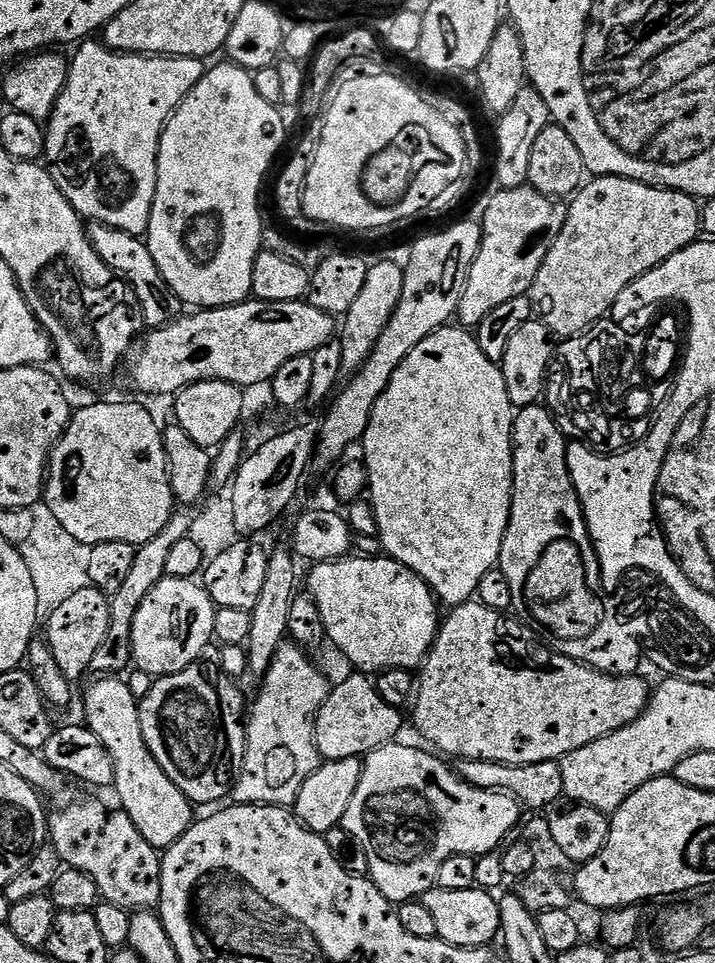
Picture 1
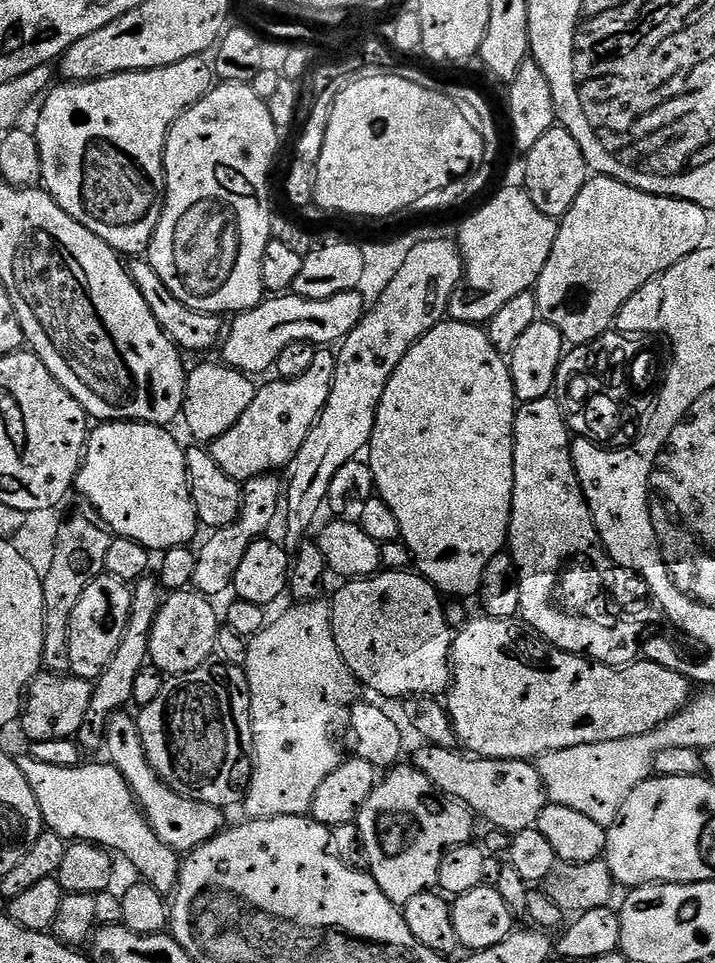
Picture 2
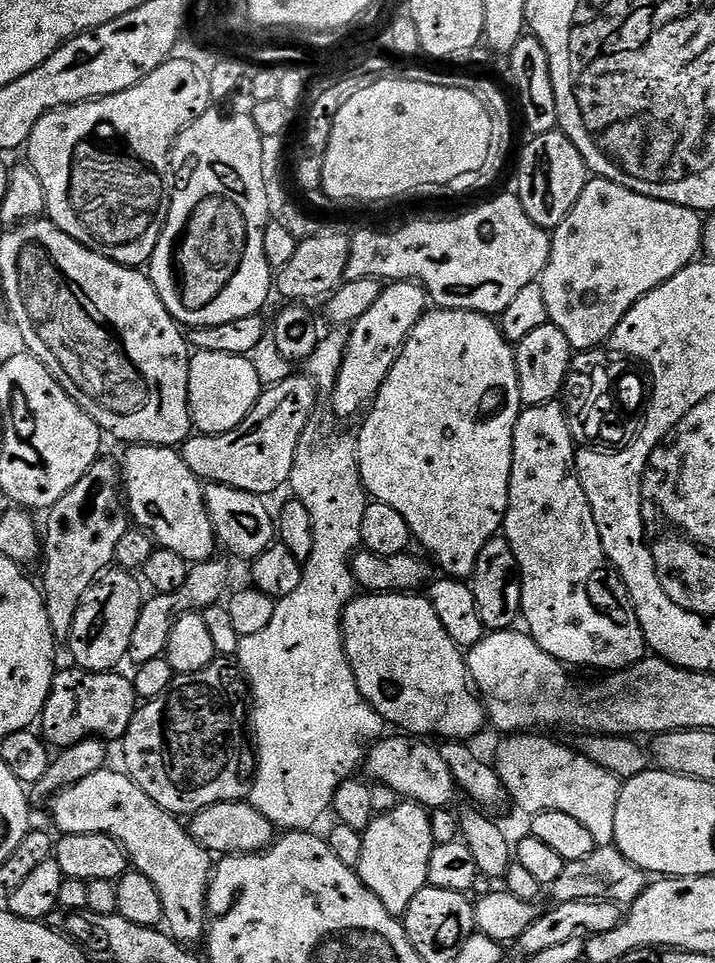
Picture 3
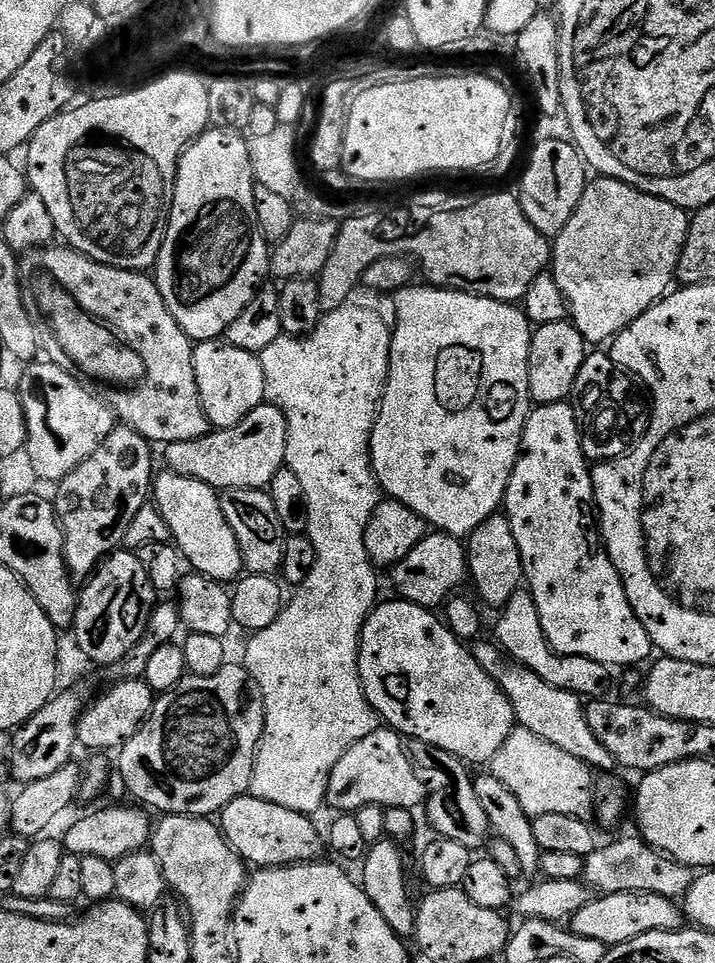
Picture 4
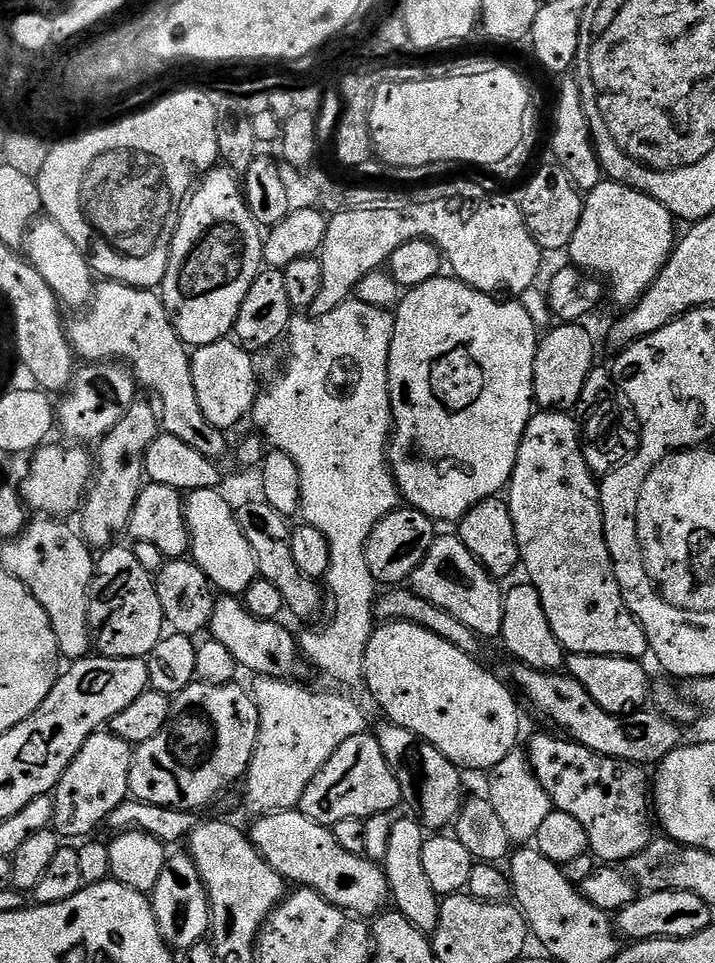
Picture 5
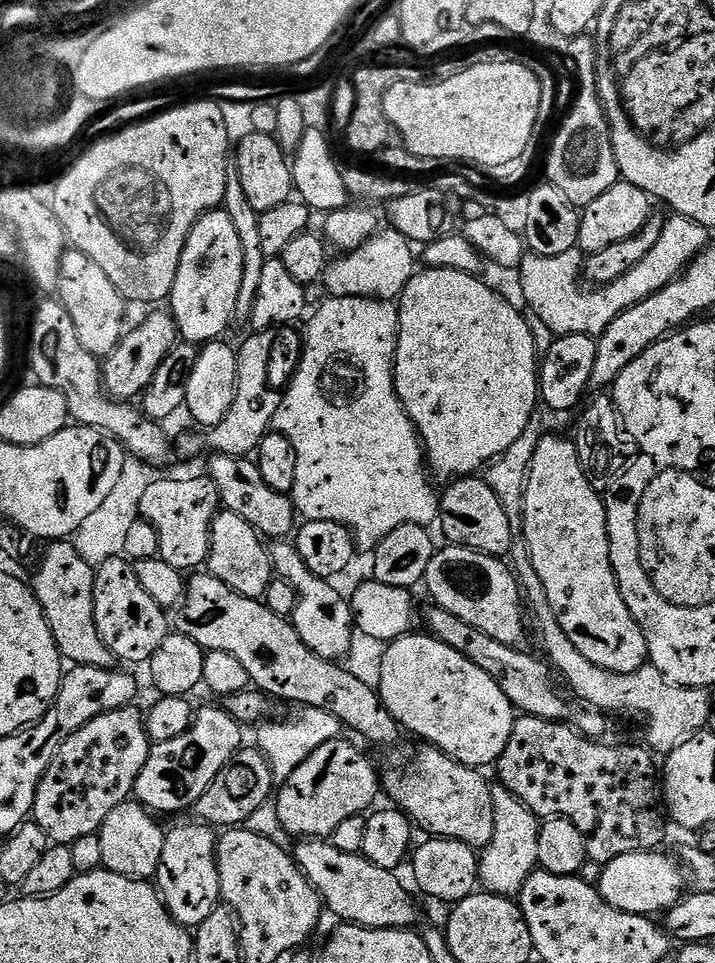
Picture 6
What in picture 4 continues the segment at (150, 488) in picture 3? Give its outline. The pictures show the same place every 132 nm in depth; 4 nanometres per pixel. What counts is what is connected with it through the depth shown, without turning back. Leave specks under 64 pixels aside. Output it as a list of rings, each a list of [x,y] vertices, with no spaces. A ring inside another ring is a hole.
[[[161,471],[154,480],[154,503],[170,526],[171,543],[184,556],[187,567],[193,573],[221,582],[235,582],[245,571],[242,550],[226,514],[222,514],[220,492],[198,482],[194,478],[180,476],[177,472]]]

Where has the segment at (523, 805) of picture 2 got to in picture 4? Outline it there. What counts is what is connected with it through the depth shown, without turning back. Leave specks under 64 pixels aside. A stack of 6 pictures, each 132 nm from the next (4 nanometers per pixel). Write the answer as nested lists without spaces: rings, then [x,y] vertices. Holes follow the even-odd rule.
[[[381,726],[374,730],[374,734],[366,734],[366,738],[362,738],[362,742],[354,742],[354,746],[350,746],[350,750],[346,750],[346,754],[342,754],[342,758],[338,758],[338,766],[334,766],[328,779],[326,804],[329,809],[337,808],[335,811],[340,814],[355,814],[361,808],[375,804],[383,809],[400,807],[416,810],[419,804],[421,807],[427,801],[429,795],[429,785],[416,765],[413,764],[412,758],[408,754],[405,737],[394,731],[393,728]]]

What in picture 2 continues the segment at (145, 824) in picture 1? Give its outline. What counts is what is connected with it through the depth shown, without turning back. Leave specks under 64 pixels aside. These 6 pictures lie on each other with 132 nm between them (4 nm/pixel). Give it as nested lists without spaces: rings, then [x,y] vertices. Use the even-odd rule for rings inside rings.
[[[121,710],[108,718],[103,743],[103,747],[108,748],[107,759],[120,771],[122,778],[126,778],[132,796],[144,811],[144,816],[150,822],[154,834],[162,838],[162,842],[166,842],[166,846],[170,846],[176,853],[190,853],[224,831],[225,809],[180,796],[173,788],[168,787],[168,783],[161,780],[150,766],[142,746],[139,723],[133,717],[131,720],[128,714],[127,711]]]

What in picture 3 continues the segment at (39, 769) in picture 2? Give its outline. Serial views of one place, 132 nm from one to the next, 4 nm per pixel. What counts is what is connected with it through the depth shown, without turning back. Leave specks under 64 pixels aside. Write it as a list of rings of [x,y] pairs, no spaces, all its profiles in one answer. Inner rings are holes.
[[[106,766],[82,782],[61,788],[50,804],[57,833],[106,834],[123,846],[131,867],[154,882],[154,890],[162,898],[163,927],[176,943],[196,946],[192,944],[205,939],[210,923],[208,884],[212,881],[213,853],[207,852],[177,817],[162,810],[127,772]]]

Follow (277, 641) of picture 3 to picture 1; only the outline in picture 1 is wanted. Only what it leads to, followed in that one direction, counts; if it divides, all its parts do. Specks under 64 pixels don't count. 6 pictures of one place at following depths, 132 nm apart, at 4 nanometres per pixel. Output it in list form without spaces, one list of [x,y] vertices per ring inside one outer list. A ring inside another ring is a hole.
[[[285,642],[281,644],[280,649],[276,651],[276,660],[272,663],[271,668],[268,669],[267,676],[263,677],[262,683],[264,684],[260,688],[260,693],[256,696],[256,701],[251,701],[250,715],[246,720],[246,731],[248,734],[248,745],[246,746],[246,754],[244,755],[244,768],[240,771],[240,779],[237,780],[236,785],[232,788],[232,795],[230,797],[233,804],[274,804],[277,806],[292,806],[295,805],[298,798],[298,790],[302,790],[302,782],[306,782],[306,778],[310,778],[310,774],[314,774],[314,770],[320,767],[322,763],[322,757],[320,754],[320,746],[318,743],[318,721],[316,715],[321,706],[326,702],[328,693],[330,691],[330,683],[319,672],[318,669],[312,665],[312,660],[307,651],[301,648],[299,644],[295,642]]]

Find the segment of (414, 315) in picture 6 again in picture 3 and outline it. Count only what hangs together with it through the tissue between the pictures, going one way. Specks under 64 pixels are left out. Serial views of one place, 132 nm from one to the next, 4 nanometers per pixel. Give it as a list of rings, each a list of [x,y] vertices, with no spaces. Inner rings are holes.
[[[436,308],[425,312],[423,318],[414,326],[398,362],[394,362],[386,382],[382,382],[376,399],[372,401],[363,417],[364,425],[361,426],[360,436],[357,435],[355,441],[356,457],[364,491],[375,503],[394,506],[394,510],[398,510],[398,514],[406,518],[406,526],[410,526],[413,541],[417,545],[420,543],[436,559],[436,564],[441,568],[440,572],[445,577],[471,577],[474,562],[478,562],[478,553],[482,551],[482,546],[486,546],[486,542],[490,542],[493,536],[503,529],[504,515],[508,509],[514,426],[518,422],[521,411],[516,353],[513,345],[509,344],[506,337],[500,333],[499,323],[493,317],[484,316],[481,312],[467,312],[457,308]]]

